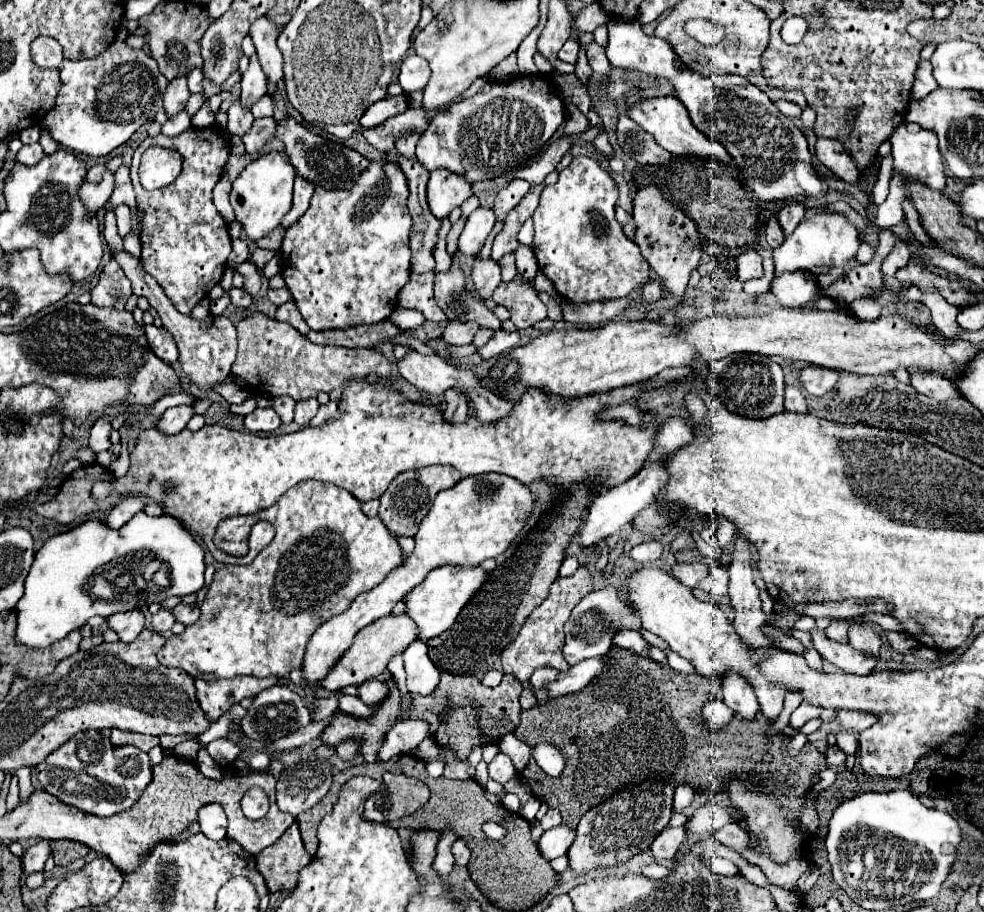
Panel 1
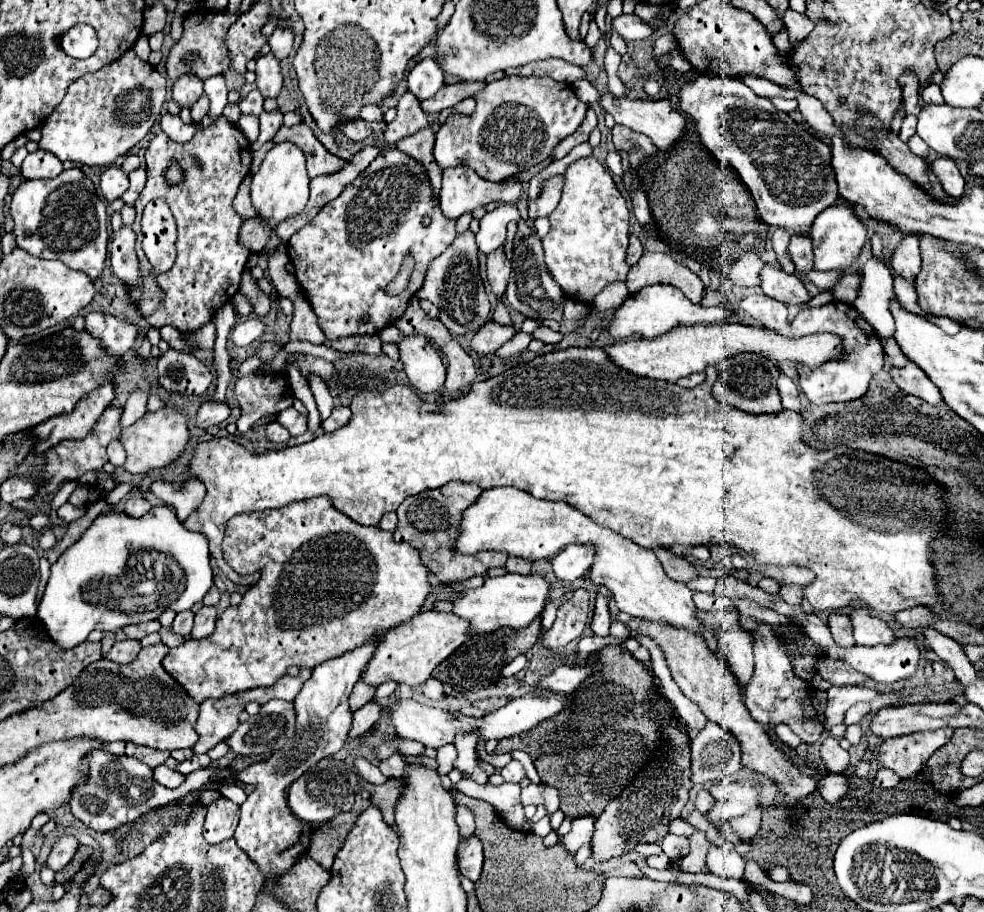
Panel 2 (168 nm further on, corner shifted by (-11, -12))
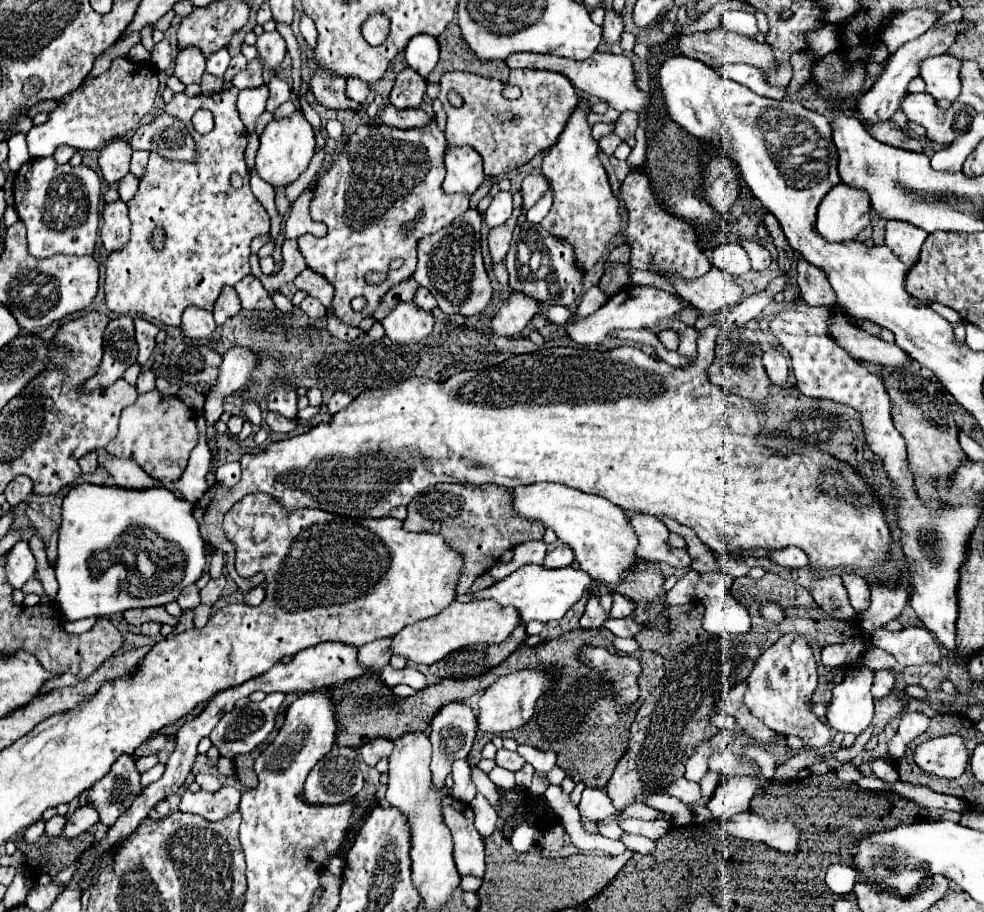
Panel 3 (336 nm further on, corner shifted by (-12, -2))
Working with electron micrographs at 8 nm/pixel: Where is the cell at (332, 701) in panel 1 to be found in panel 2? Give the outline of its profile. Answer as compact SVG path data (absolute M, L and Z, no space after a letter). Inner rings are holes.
M360 679L350 695L350 709L356 711L360 707L364 707L368 701L372 701L374 693L376 693L378 687L368 687L368 683L364 683L364 679Z

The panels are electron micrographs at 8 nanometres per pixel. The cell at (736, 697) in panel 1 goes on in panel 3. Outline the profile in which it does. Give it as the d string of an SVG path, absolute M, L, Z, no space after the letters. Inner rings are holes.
M701 573L697 599L705 605L703 629L717 635L743 635L751 627L747 609L731 595L733 577L729 573Z

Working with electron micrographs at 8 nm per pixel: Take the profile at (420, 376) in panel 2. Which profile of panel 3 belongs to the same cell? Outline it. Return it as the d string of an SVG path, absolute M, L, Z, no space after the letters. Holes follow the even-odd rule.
M399 303L383 321L383 329L391 341L409 343L425 341L433 331L433 315L415 307L413 303Z

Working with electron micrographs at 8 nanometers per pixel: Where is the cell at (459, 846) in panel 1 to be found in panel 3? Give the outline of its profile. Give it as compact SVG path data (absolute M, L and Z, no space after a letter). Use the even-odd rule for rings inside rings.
M445 797L445 823L453 835L453 857L461 875L483 877L485 873L485 843L473 825L473 811L467 803Z

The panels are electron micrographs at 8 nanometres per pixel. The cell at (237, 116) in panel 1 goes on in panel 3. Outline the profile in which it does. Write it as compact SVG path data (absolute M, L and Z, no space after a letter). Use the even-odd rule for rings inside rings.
M253 59L247 63L247 69L241 71L239 75L233 77L233 85L237 89L255 89L255 87L261 87L263 85L263 65L259 63L259 59Z

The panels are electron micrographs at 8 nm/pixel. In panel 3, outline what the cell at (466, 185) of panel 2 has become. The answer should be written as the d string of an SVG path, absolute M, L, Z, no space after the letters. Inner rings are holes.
M469 147L445 151L445 193L471 195L481 185L481 155Z

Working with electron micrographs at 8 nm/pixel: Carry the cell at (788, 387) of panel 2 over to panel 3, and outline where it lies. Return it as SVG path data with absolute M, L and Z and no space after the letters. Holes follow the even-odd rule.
M781 351L763 353L763 365L765 365L767 375L769 375L773 385L785 385L787 383L789 367L787 367L787 359L785 359L785 355Z

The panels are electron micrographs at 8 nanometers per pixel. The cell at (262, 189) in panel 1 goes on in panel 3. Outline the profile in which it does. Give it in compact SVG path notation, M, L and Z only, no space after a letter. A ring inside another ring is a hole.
M295 111L291 117L285 117L281 121L271 121L259 139L261 139L261 147L257 151L255 171L271 187L285 187L291 181L299 179L299 175L307 169L315 151L313 127L309 125L309 121L305 121L305 117L299 111Z

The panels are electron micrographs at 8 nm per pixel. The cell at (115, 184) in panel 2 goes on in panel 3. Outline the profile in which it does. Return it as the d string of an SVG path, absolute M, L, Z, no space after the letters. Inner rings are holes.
M125 139L107 145L99 153L99 167L103 171L103 179L109 185L117 185L129 173L129 161L131 161L131 147Z

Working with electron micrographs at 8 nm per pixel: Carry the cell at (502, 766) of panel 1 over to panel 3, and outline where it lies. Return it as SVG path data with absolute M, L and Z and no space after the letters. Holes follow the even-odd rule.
M499 749L495 761L497 761L499 767L505 767L505 769L509 769L509 771L519 771L519 769L521 769L521 763L525 763L517 753L513 755L513 753L507 751L507 749Z

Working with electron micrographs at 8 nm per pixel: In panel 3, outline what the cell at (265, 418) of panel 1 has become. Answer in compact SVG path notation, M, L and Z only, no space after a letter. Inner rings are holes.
M267 413L265 417L267 425L275 431L275 433L289 433L295 429L297 421L295 419L287 419L287 417L281 417L279 413Z

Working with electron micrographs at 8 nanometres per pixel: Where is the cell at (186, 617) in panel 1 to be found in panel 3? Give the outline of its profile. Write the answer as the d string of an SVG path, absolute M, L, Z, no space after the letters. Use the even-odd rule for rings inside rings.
M225 577L211 579L203 589L201 589L201 603L203 605L215 605L215 601L221 597L221 591L225 587Z

